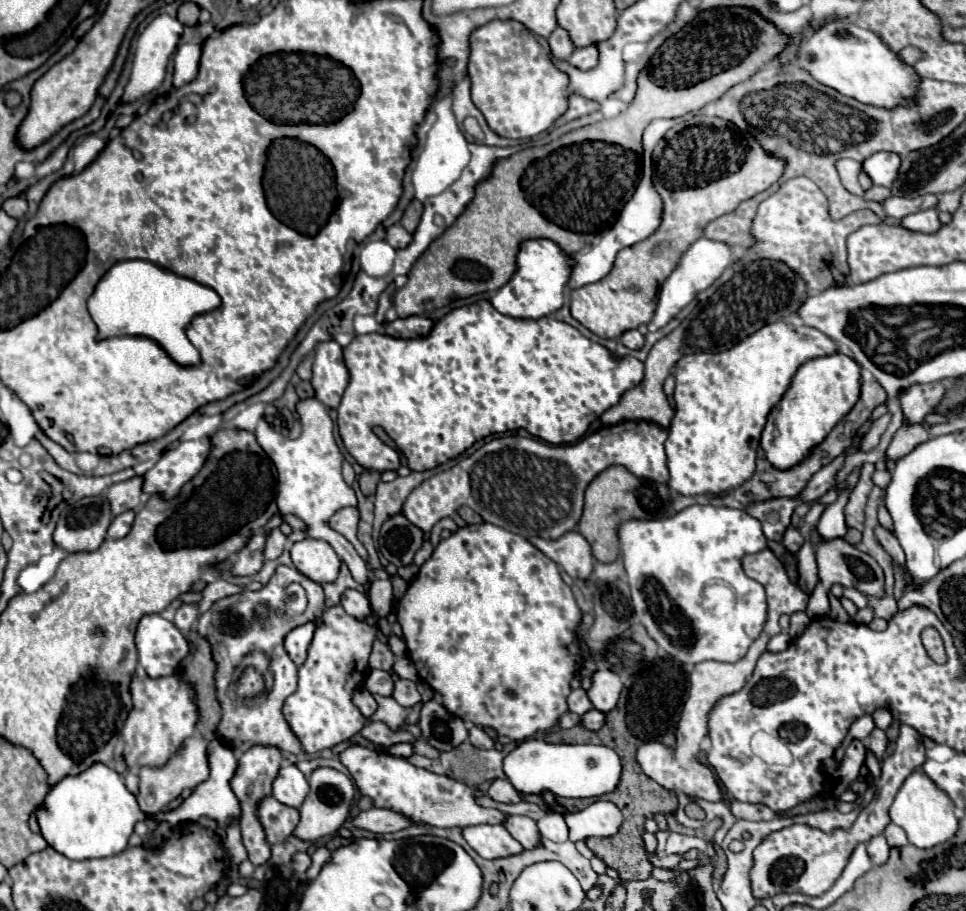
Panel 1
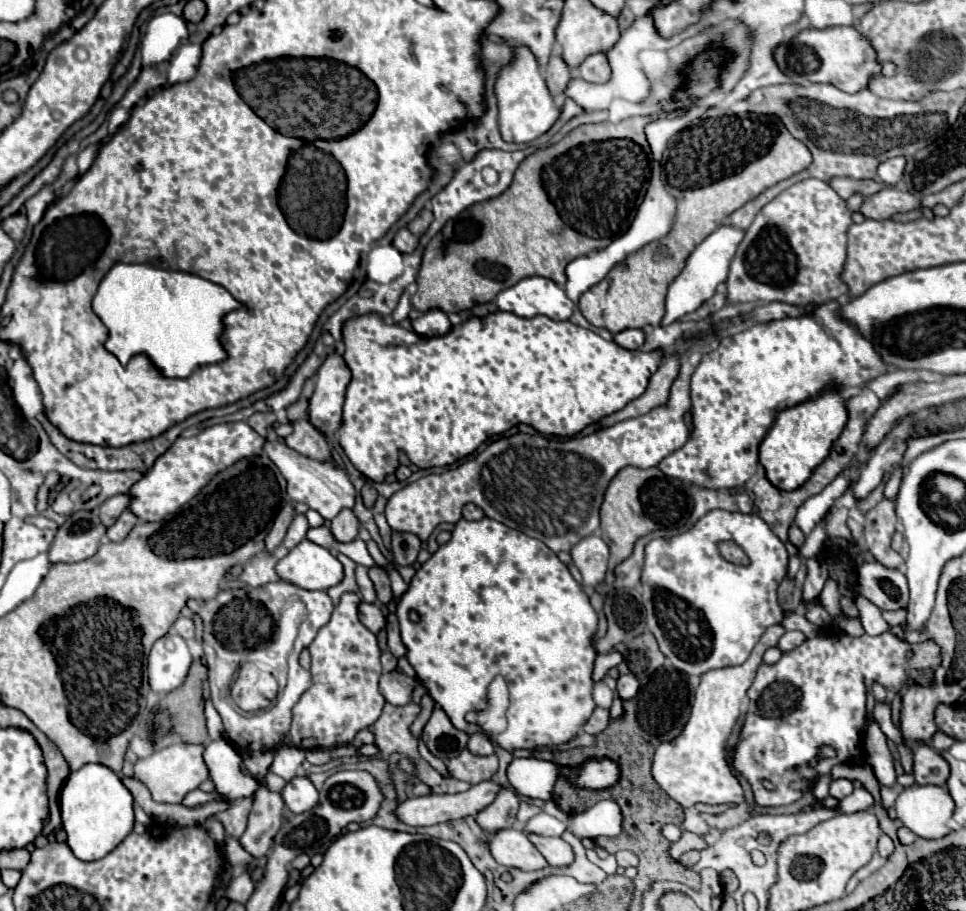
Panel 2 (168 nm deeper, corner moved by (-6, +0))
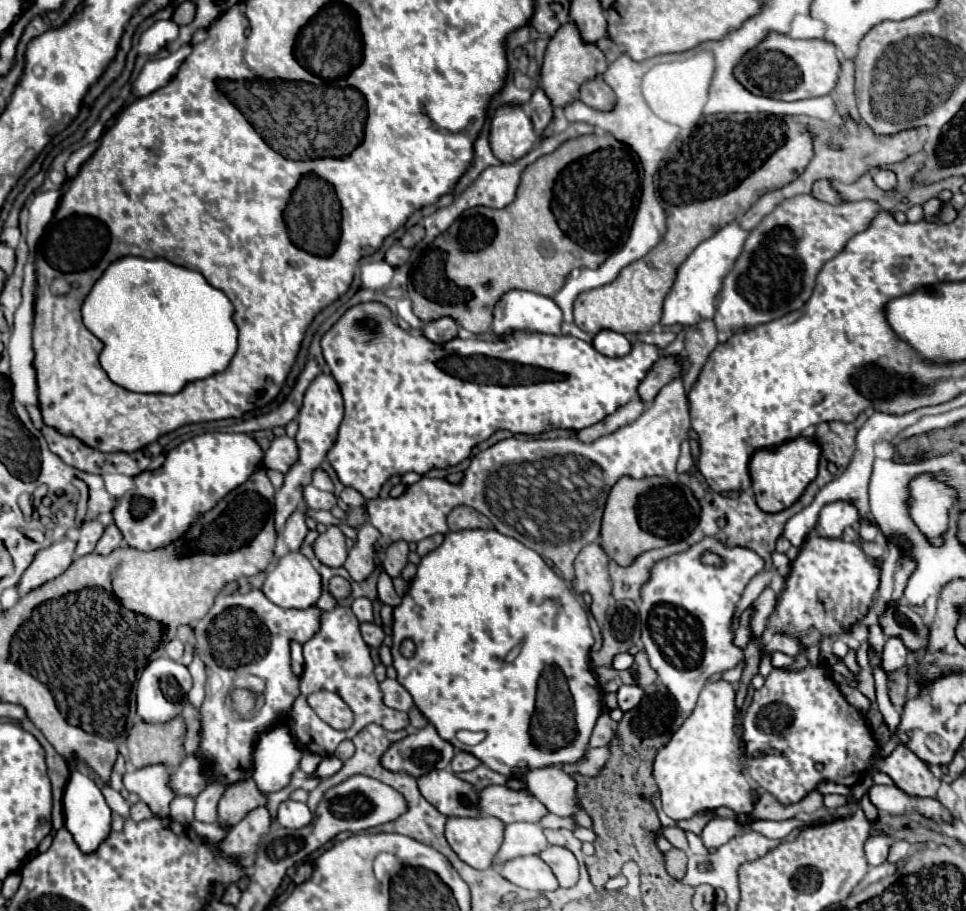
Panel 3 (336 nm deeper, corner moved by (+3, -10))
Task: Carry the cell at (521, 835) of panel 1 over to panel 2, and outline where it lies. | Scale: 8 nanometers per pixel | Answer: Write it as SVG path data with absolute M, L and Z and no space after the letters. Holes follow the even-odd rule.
M530 835L530 841L536 845L536 849L548 859L552 867L568 867L574 861L572 847L560 839L560 837L538 837Z

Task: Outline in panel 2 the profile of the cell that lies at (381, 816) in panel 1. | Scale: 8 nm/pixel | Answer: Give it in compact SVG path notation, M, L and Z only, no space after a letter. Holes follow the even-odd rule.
M482 781L478 785L472 785L466 793L458 795L408 797L396 809L396 815L408 825L436 825L466 815L476 815L496 799L500 789L502 785L494 781Z

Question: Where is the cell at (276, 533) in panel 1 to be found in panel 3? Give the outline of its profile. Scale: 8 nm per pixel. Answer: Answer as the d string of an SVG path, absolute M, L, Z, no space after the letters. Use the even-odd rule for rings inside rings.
M297 509L297 511L289 517L289 521L287 521L287 525L285 525L283 533L281 533L285 545L287 545L291 551L299 551L299 547L303 545L305 535L307 535L307 531L309 531L307 525L305 525L305 515L303 515L303 511L305 511L305 509Z

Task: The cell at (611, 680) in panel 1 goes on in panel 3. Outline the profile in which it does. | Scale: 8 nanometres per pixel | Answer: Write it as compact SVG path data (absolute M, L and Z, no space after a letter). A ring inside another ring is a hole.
M621 685L619 691L617 691L617 701L619 701L619 709L621 711L629 711L633 709L643 697L643 689L639 689L639 686L632 685Z

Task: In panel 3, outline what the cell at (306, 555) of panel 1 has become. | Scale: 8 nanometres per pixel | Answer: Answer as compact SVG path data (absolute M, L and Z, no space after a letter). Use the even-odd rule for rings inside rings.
M291 551L267 571L263 593L279 607L307 609L321 597L323 585L319 571L301 551Z

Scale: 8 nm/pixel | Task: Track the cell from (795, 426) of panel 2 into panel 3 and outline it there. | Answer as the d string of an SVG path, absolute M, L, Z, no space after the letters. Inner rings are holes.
M805 435L789 439L777 447L755 451L755 455L749 461L749 475L751 481L755 483L753 491L757 505L769 513L777 513L791 507L801 497L805 487L817 477L819 455L821 455L819 443L813 437L805 437Z

